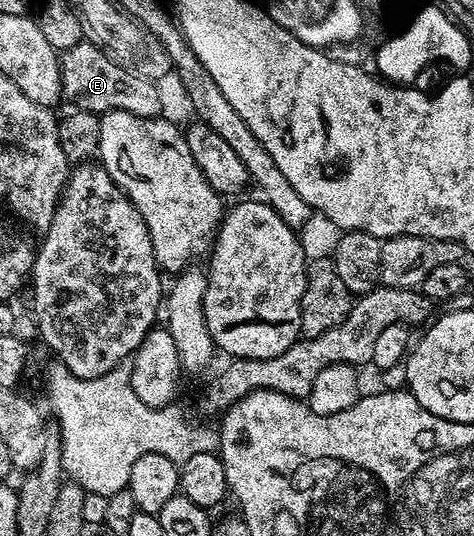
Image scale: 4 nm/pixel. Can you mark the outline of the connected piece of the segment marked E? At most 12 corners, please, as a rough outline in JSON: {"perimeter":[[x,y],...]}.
{"perimeter":[[94,43],[66,50],[62,96],[98,115],[158,117],[152,78]]}

